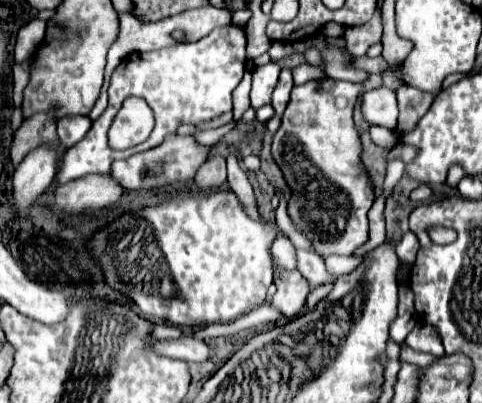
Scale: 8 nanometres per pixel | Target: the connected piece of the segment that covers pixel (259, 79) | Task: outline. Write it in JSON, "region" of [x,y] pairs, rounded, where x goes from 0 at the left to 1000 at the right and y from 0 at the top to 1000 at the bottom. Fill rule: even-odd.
{"region":[[[556,156],[556,161],[523,171],[519,251],[523,251],[527,270],[539,270],[544,261],[556,261],[564,251],[564,226],[573,216],[577,186],[581,186],[577,156]]]}

